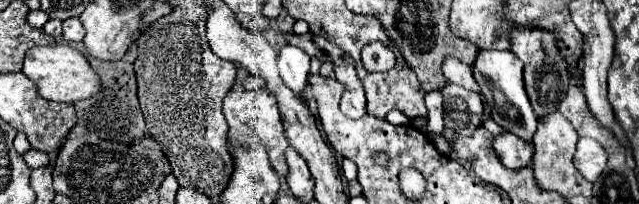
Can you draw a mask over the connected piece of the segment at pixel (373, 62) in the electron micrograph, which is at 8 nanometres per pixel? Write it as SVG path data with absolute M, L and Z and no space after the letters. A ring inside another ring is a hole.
M374 41L362 49L362 61L368 71L388 71L394 67L396 55L388 45Z

